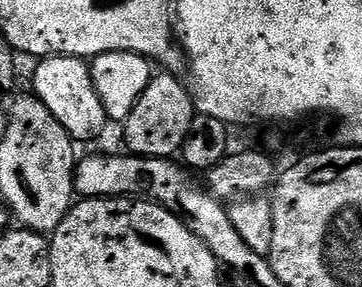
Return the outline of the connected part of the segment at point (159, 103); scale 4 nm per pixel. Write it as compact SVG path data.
M175 74L152 75L149 86L133 106L129 118L122 125L126 151L137 156L161 156L171 158L182 149L197 115L197 104L191 101L185 85Z

